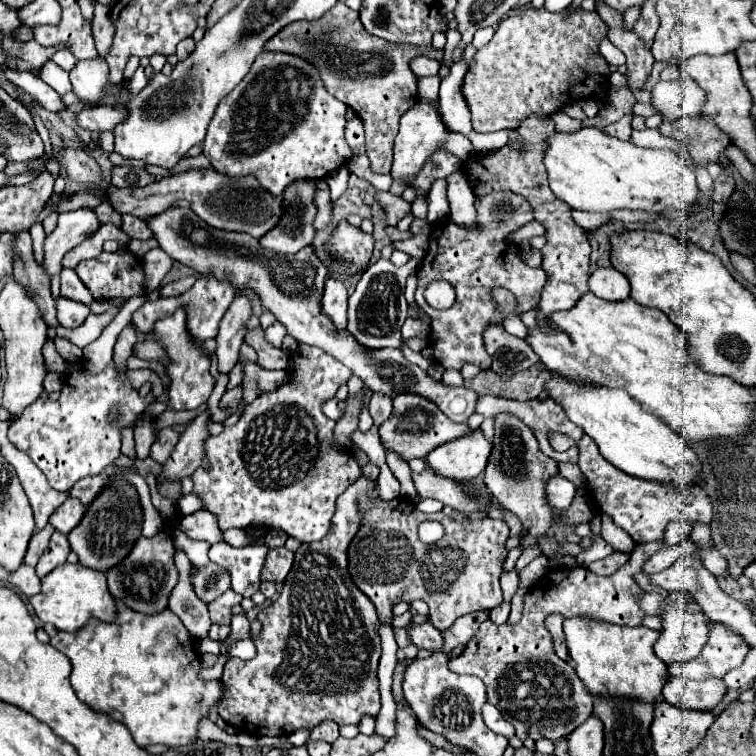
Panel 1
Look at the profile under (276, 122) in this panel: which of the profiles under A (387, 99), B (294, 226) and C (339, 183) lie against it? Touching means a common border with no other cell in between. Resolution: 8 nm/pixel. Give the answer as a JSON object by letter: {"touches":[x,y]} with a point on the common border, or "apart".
{"A":{"touches":[316,68]},"B":{"touches":[297,180]},"C":{"touches":[333,170]}}

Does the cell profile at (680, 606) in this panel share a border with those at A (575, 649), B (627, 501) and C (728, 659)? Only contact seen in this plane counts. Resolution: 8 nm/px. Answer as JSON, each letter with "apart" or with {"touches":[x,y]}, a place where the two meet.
{"A":{"touches":[655,651]},"B":"apart","C":{"touches":[705,644]}}

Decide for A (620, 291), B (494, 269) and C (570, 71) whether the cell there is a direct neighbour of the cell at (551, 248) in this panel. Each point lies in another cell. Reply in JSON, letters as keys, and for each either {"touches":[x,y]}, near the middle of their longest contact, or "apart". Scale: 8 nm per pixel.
{"A":{"touches":[588,283]},"B":{"touches":[514,192]},"C":{"touches":[520,136]}}

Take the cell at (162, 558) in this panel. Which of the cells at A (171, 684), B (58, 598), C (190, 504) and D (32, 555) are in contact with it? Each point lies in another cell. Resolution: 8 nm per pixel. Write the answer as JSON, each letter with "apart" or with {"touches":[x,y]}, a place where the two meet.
{"A":{"touches":[139,612]},"B":{"touches":[108,588]},"C":"apart","D":"apart"}

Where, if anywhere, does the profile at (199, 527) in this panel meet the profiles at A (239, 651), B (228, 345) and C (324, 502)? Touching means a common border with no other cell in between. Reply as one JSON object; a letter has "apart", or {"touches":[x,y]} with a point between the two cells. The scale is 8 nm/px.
{"A":"apart","B":"apart","C":{"touches":[213,517]}}

